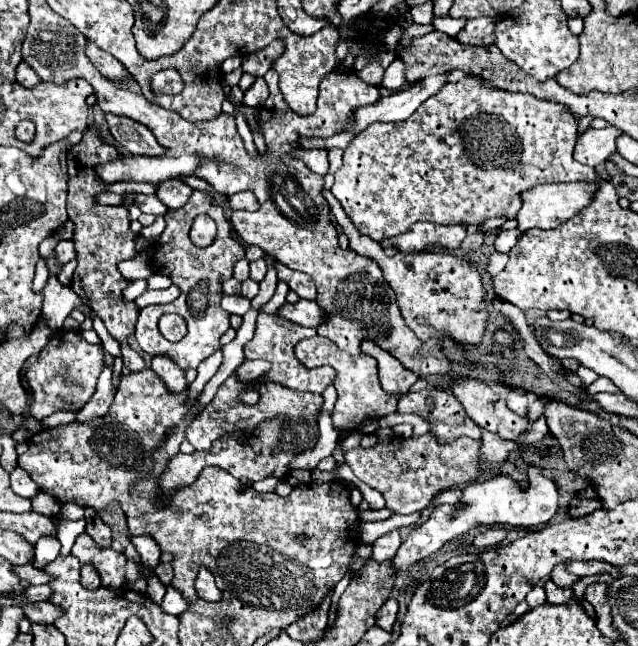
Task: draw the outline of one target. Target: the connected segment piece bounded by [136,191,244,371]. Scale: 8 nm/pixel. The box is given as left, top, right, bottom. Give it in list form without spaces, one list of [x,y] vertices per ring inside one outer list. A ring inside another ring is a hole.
[[[194,191],[190,201],[180,207],[180,209],[170,209],[166,213],[166,229],[162,237],[152,245],[152,271],[154,273],[166,273],[174,285],[182,289],[182,295],[168,305],[148,305],[140,311],[140,319],[136,323],[136,341],[144,353],[150,357],[164,355],[172,359],[180,369],[190,369],[198,367],[206,357],[210,357],[214,351],[220,349],[220,337],[224,331],[230,329],[230,313],[220,307],[220,297],[222,297],[222,281],[232,277],[232,269],[238,259],[244,257],[244,247],[232,239],[230,235],[230,223],[224,217],[224,209],[218,203],[216,197],[204,193],[204,191]],[[196,215],[208,215],[216,221],[218,225],[218,235],[210,247],[196,247],[188,239],[188,227],[192,225]],[[166,313],[176,313],[186,321],[188,333],[180,343],[170,343],[158,333],[158,319],[160,315]]]

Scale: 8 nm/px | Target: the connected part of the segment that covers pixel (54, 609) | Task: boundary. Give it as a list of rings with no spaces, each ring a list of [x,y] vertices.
[[[42,601],[36,605],[22,605],[22,611],[30,623],[38,623],[38,625],[54,625],[56,619],[64,615],[62,607],[54,605],[52,601]]]

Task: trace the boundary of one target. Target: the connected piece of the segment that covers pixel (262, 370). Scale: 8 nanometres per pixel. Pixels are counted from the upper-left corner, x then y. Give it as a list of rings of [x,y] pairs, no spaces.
[[[244,361],[238,369],[236,369],[236,375],[240,381],[244,383],[252,383],[252,381],[258,381],[262,377],[266,377],[266,373],[270,371],[270,363],[268,361]]]

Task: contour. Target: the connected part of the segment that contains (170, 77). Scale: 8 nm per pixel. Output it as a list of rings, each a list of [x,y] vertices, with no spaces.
[[[162,69],[156,75],[152,75],[150,89],[154,95],[176,95],[184,89],[184,81],[178,69]]]

